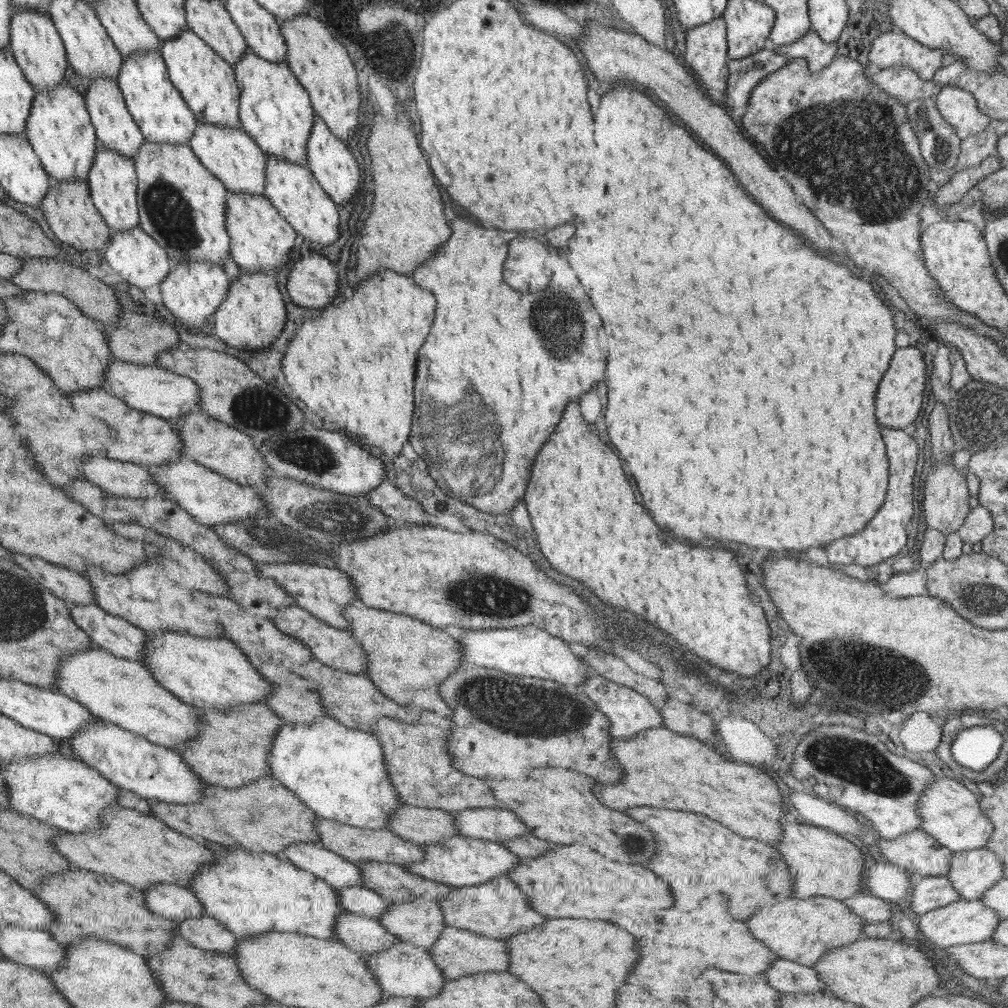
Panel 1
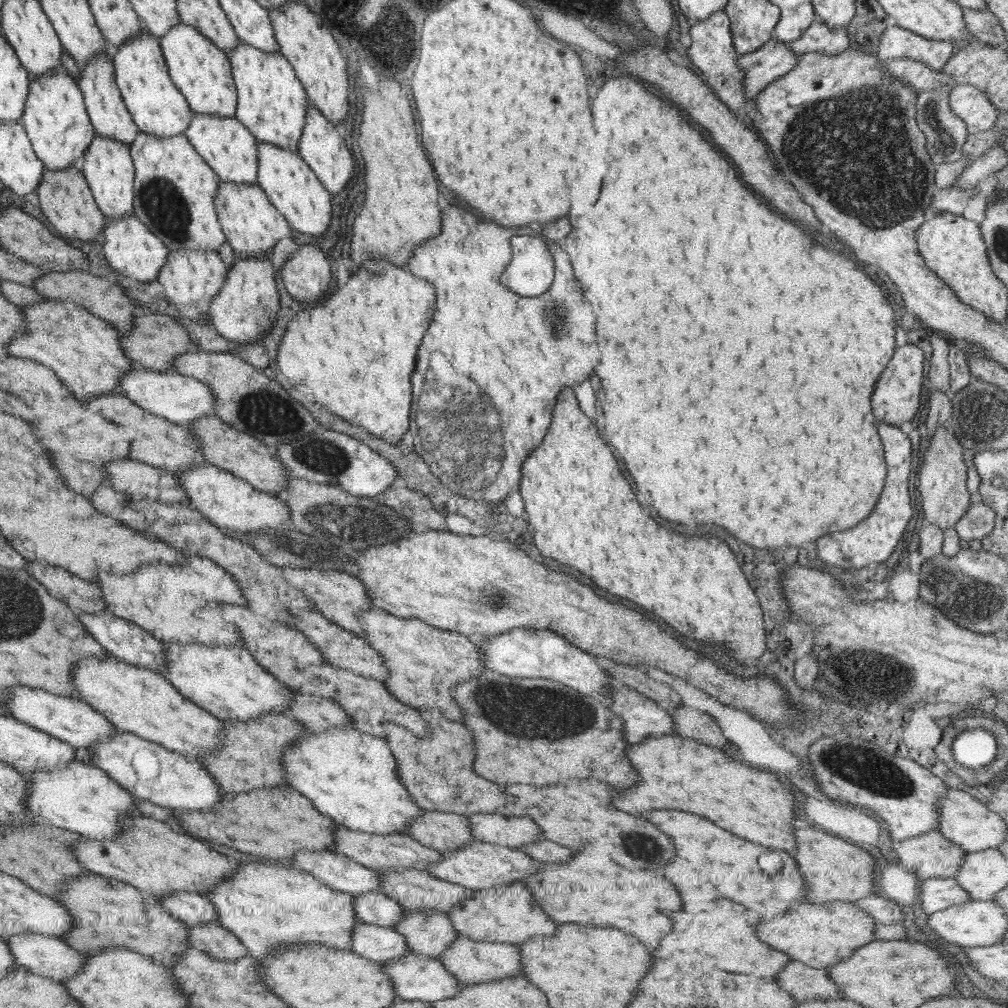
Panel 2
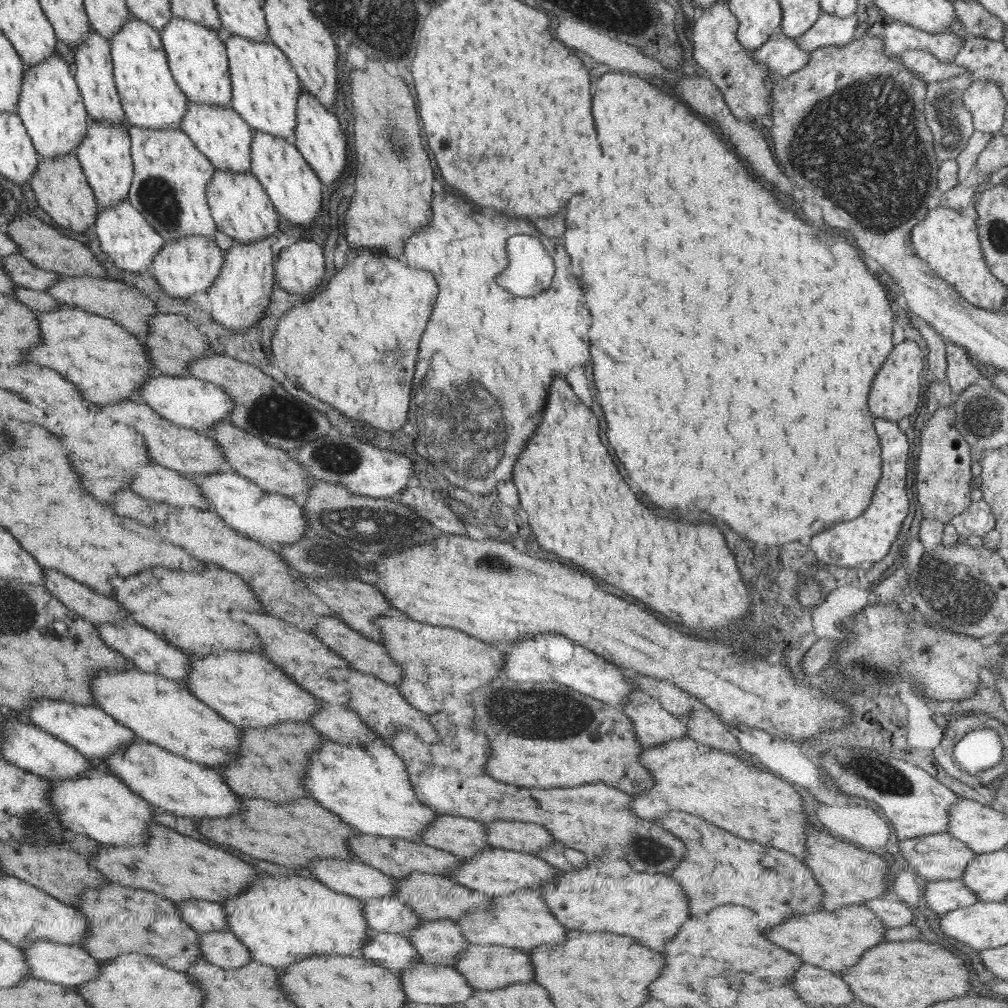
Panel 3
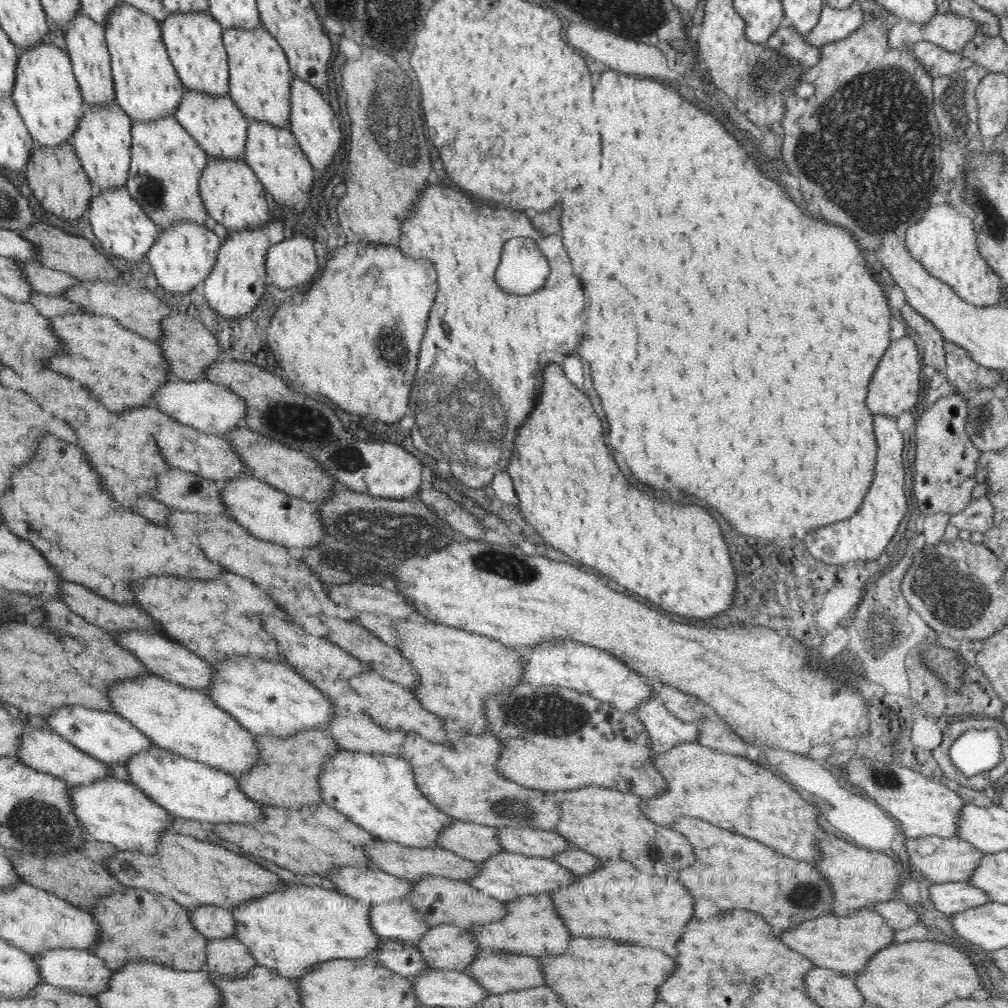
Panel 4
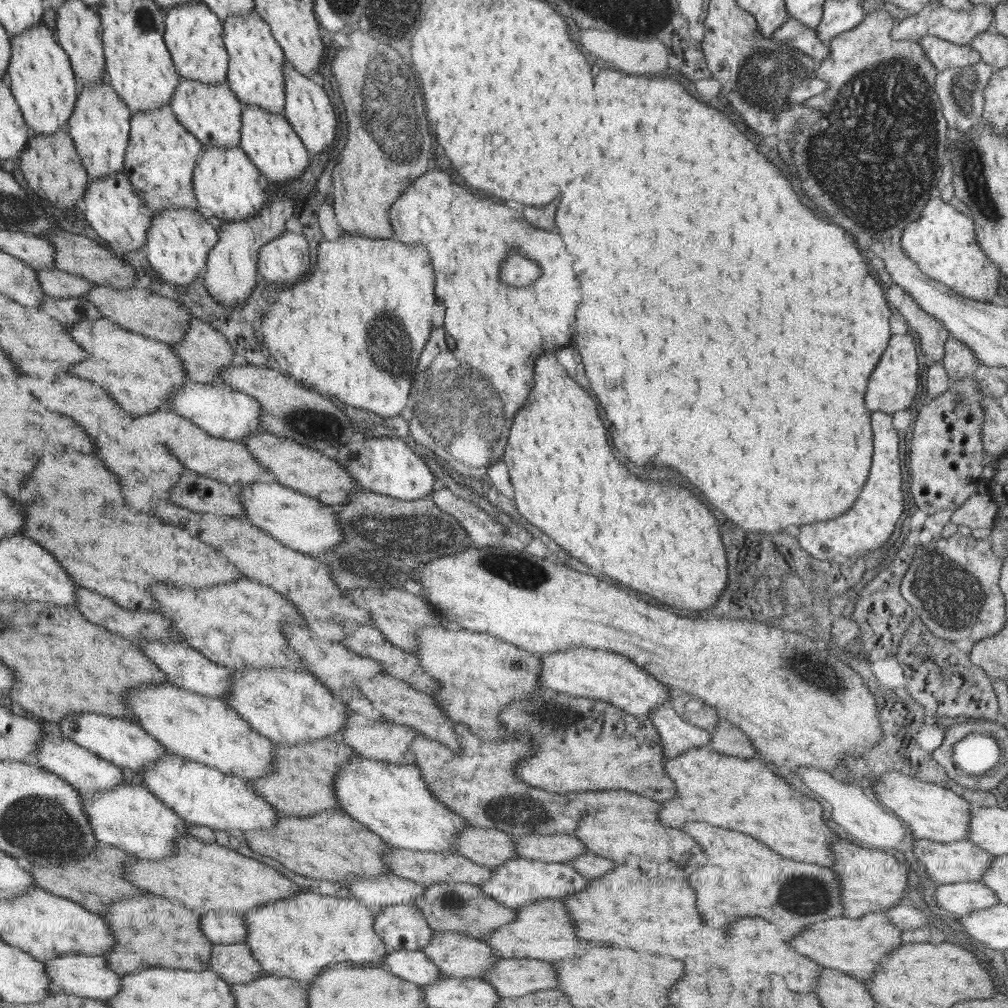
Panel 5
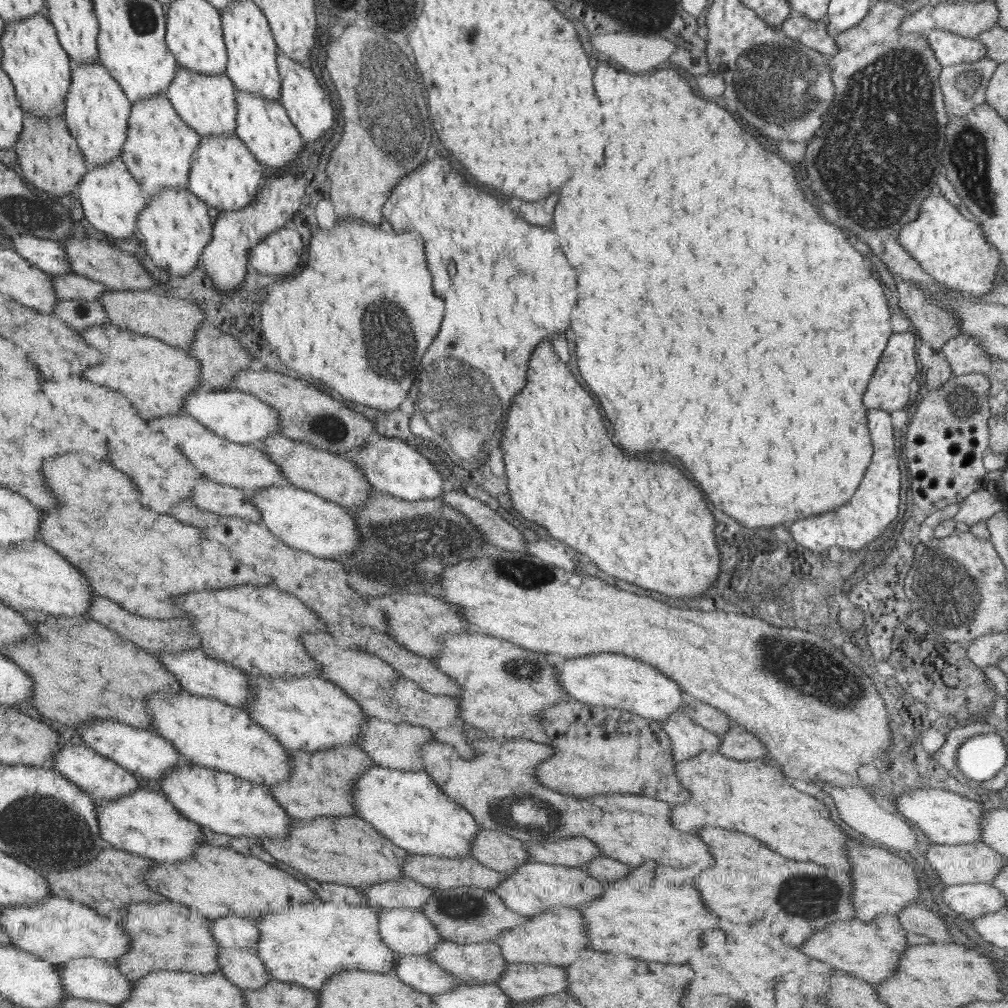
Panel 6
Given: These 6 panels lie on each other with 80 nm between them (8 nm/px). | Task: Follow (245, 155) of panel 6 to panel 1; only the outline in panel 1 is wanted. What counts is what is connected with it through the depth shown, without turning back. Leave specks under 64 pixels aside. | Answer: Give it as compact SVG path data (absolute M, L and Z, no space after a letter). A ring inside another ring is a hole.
M228 192L225 205L226 224L232 239L229 254L238 264L240 271L267 273L292 262L292 246L296 240L296 232L265 195Z

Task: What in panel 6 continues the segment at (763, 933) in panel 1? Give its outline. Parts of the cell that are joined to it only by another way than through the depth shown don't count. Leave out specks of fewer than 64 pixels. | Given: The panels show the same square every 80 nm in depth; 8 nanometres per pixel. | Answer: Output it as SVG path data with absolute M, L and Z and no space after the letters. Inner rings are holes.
M880 915L868 922L856 918L834 921L827 924L822 932L816 932L810 940L806 940L802 944L802 952L816 961L828 962L828 965L838 971L856 975L858 979L874 986L895 973L900 954L908 946L906 933L895 916Z

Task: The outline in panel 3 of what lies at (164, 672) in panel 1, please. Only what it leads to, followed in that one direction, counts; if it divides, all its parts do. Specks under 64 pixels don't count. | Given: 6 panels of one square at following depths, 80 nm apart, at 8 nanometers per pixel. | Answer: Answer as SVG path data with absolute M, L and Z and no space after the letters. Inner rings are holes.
M226 650L220 654L191 654L193 672L187 676L182 685L186 690L196 695L210 705L218 714L236 724L239 728L266 728L281 722L308 722L319 712L319 700L312 696L310 691L300 686L294 678L288 675L287 670L282 670L276 663L260 653L240 650Z

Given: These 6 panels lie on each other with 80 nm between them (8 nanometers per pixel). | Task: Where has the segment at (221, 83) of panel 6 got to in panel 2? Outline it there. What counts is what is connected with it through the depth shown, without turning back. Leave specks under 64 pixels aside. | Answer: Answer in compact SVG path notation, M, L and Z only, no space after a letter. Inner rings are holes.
M193 113L192 124L186 130L185 135L196 147L198 154L201 154L202 158L213 167L221 181L257 184L260 166L258 140L249 127L235 116L228 118L206 113Z

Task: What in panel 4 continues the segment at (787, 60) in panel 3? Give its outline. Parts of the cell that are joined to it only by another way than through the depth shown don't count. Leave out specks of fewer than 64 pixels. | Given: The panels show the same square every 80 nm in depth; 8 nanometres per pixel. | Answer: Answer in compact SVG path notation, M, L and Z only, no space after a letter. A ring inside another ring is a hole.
M791 26L779 28L765 44L767 49L778 53L780 58L785 57L804 69L818 63L821 55L820 48L809 45L805 35Z

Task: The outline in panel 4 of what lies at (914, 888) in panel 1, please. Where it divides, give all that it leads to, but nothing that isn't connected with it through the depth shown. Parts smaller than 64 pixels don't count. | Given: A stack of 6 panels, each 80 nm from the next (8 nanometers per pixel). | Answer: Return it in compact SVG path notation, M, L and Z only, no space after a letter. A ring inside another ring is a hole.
M968 881L934 883L930 886L930 899L936 910L948 916L989 902L984 890L972 886Z

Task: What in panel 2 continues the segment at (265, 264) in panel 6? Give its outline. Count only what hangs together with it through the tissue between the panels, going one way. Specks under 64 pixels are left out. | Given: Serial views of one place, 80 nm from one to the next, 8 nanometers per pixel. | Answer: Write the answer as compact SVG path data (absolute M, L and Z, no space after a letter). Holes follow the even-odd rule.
M300 245L281 266L286 290L299 302L318 302L330 288L330 262L316 246Z

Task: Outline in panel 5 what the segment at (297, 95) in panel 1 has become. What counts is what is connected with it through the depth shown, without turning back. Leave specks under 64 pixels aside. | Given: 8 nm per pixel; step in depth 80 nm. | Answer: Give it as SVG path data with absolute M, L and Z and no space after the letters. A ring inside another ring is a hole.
M255 9L249 15L234 15L225 22L225 39L229 53L227 81L243 106L258 105L277 115L285 112L285 53L272 38L268 23Z

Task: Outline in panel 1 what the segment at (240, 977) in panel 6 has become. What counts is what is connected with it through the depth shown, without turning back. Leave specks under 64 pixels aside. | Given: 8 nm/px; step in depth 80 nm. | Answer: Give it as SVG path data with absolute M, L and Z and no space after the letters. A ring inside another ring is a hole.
M208 915L182 921L181 935L198 949L232 956L238 945L237 935Z

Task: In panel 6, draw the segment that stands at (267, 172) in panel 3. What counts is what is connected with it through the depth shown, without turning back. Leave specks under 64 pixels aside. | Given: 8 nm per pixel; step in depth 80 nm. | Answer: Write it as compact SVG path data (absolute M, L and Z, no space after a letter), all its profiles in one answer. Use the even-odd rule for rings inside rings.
M236 91L238 102L237 135L253 151L253 155L263 165L272 170L286 170L296 162L298 154L304 148L301 131L294 126L288 111L278 101L269 101L264 97L246 91Z

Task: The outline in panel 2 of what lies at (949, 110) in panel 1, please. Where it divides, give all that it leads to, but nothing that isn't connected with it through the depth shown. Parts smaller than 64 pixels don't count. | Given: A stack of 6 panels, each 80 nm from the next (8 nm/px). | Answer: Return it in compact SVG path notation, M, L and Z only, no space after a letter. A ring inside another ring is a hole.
M956 85L949 96L951 111L968 125L969 134L992 130L999 110L980 89L970 85Z

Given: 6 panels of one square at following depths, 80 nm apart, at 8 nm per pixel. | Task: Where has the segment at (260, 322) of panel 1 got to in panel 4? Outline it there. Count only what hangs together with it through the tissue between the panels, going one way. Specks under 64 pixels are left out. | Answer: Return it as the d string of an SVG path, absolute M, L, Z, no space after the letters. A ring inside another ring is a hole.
M274 218L273 221L253 229L227 232L225 242L217 254L216 265L204 280L205 297L219 315L231 321L254 312L258 298L266 290L268 250L284 240L282 230L284 230L284 221Z

